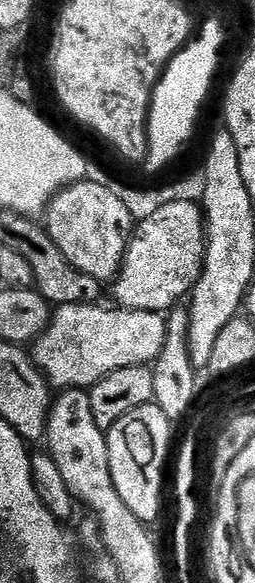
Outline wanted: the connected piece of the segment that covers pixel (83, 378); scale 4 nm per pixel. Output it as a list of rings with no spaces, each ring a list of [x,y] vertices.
[[[99,303],[55,307],[50,323],[29,354],[52,388],[60,392],[89,389],[117,369],[154,364],[167,336],[166,318],[158,311],[131,311]]]

